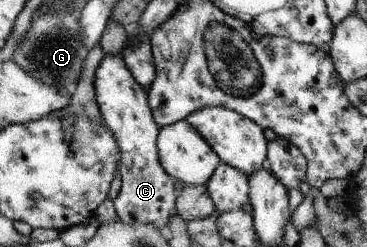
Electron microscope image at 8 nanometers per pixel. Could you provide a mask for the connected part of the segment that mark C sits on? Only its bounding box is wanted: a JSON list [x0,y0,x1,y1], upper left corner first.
[93,55,177,229]

